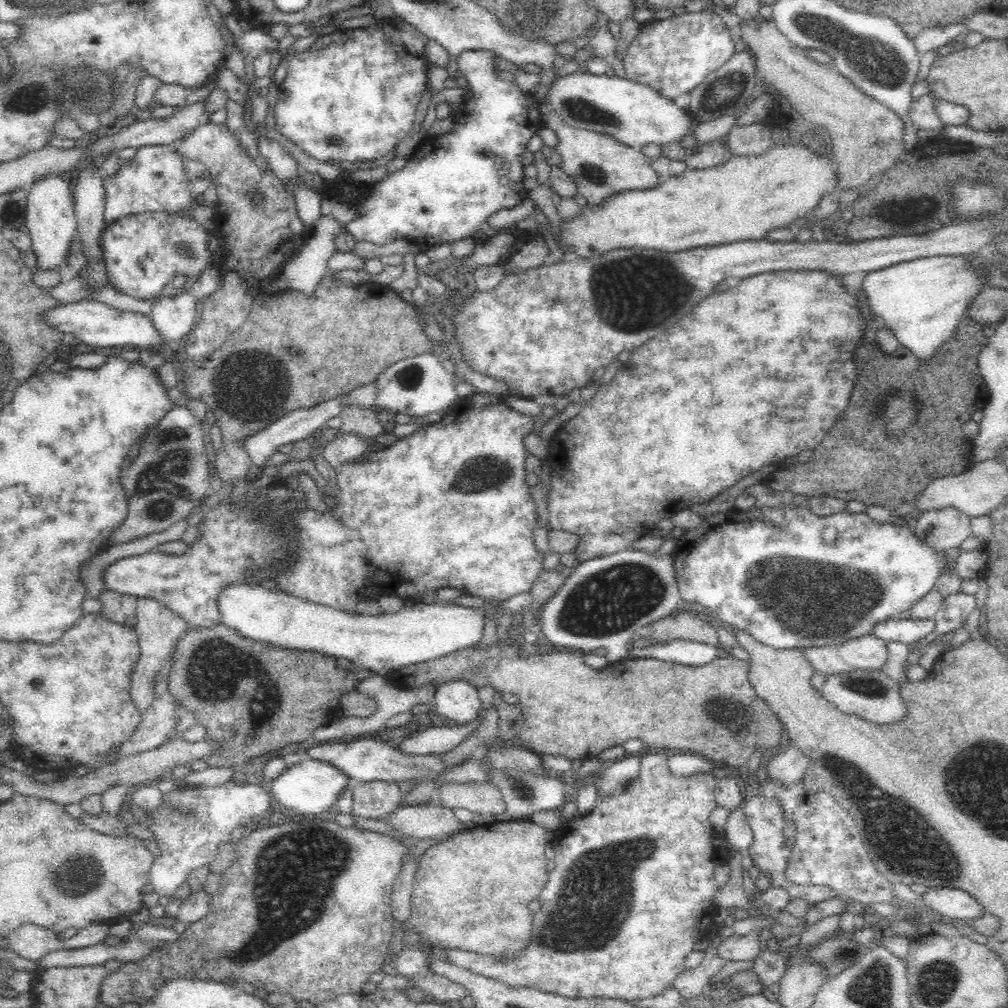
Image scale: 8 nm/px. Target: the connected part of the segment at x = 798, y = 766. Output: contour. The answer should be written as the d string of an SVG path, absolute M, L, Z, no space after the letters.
M798 746L781 747L766 766L768 778L777 778L778 782L800 782L806 774L809 758Z

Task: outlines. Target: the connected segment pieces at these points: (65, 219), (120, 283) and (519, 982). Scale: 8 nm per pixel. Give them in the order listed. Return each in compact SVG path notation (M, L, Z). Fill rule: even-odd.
M46 174L27 190L25 230L31 238L31 249L36 253L37 268L43 271L64 266L68 246L77 232L72 183L66 182L60 174Z
M147 211L143 214L132 214L127 215L126 217L120 218L118 221L115 221L114 224L106 226L104 234L102 234L102 252L104 252L104 270L107 273L108 282L112 283L119 291L126 293L130 296L133 296L137 299L152 299L160 296L162 288L166 284L170 284L170 280L174 276L185 276L192 277L193 275L203 274L203 272L212 271L211 263L212 258L210 258L210 251L208 251L208 231L205 230L198 222L194 219L188 217L186 213L170 213L166 211Z
M655 750L647 754L643 753L639 773L629 785L626 785L622 792L602 797L602 794L599 794L600 789L598 789L596 804L587 814L581 815L580 820L570 820L564 830L558 828L556 832L553 832L554 840L552 840L552 844L554 844L555 868L549 872L546 884L544 884L542 892L538 896L541 907L538 912L533 913L530 942L518 954L512 955L511 958L501 958L492 954L476 954L467 950L447 949L441 955L445 955L452 964L464 970L500 981L504 985L510 987L524 986L528 989L556 993L566 998L602 997L629 1001L644 1000L644 998L652 998L657 994L662 994L664 990L672 988L672 980L680 972L687 969L684 966L684 960L694 950L692 947L694 942L706 939L713 927L714 914L719 910L719 907L713 903L713 896L719 888L718 882L714 879L714 870L716 870L716 866L726 863L724 853L727 847L724 838L720 837L709 821L710 813L717 807L715 786L718 779L710 772L689 777L674 776L668 769L667 758L667 751ZM634 848L638 852L640 852L640 848L644 848L650 854L638 858Z

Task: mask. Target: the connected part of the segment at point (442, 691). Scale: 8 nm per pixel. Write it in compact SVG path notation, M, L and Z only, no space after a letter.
M463 680L438 685L434 701L438 714L450 724L464 724L474 720L481 706L478 689Z

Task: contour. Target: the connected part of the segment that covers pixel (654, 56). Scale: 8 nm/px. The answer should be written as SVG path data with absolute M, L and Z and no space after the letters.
M707 9L700 12L678 12L671 18L649 21L640 27L638 35L623 53L621 62L626 72L625 78L654 89L660 95L666 96L666 99L676 99L690 93L710 72L718 70L730 60L730 56L735 52L730 38L732 32L717 13Z

